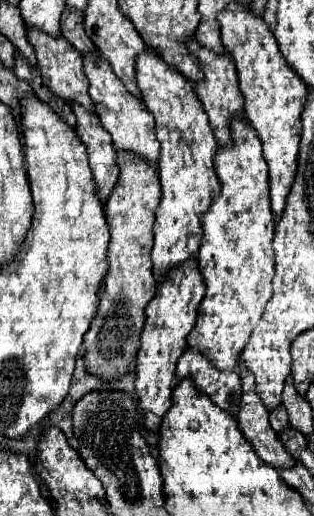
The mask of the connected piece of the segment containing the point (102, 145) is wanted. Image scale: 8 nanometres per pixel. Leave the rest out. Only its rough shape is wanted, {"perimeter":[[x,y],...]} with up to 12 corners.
{"perimeter":[[78,103],[76,133],[88,151],[96,195],[106,203],[118,181],[116,151],[96,113]]}

